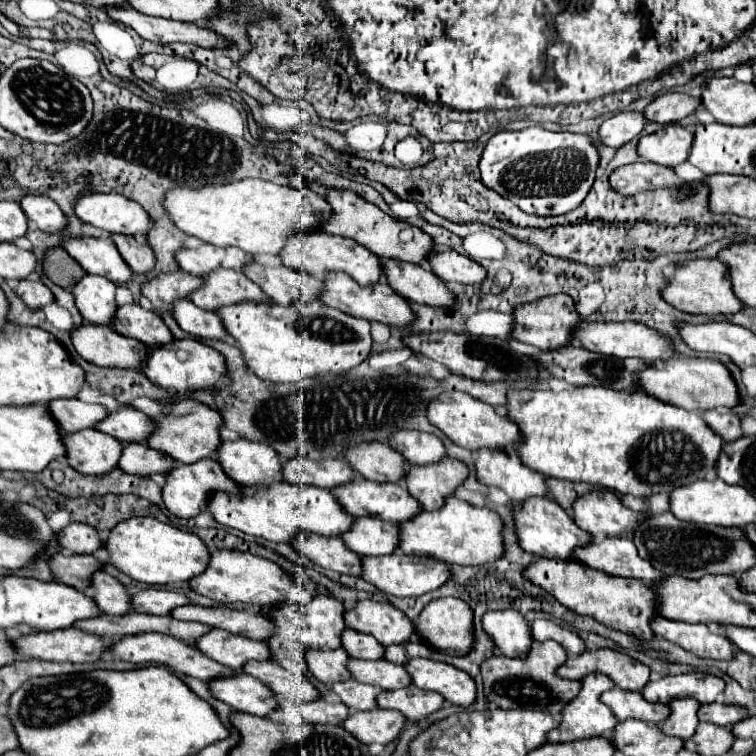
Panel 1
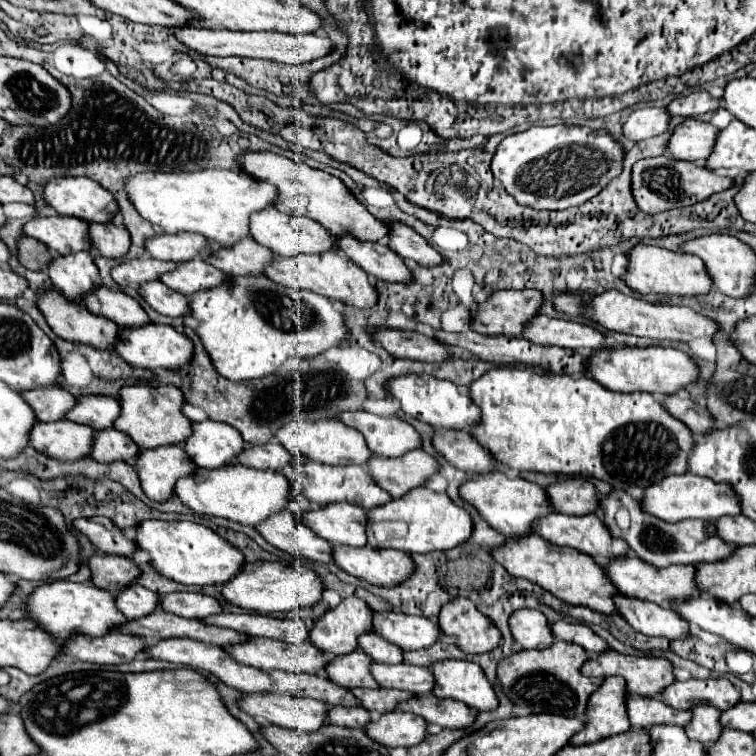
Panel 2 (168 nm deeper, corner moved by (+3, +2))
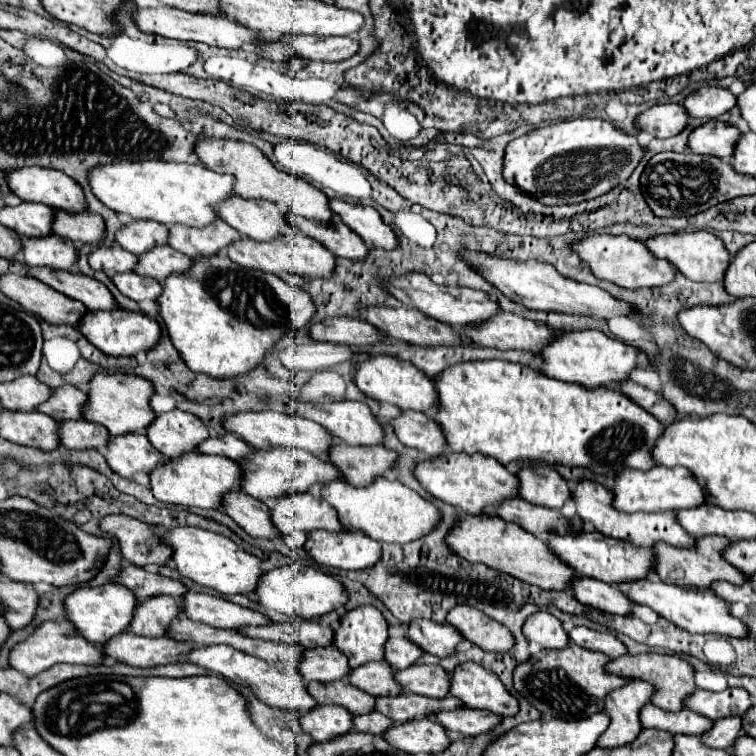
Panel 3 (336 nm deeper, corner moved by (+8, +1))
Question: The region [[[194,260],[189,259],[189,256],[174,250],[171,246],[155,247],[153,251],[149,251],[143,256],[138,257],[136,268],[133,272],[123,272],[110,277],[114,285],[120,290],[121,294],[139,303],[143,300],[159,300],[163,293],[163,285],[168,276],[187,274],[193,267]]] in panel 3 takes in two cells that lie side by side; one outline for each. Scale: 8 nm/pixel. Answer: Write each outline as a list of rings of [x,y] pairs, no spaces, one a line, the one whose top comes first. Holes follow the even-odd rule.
[[[171,246],[155,247],[143,256],[138,257],[134,272],[139,276],[165,282],[168,276],[187,274],[193,267],[194,260],[174,250]]]
[[[123,272],[110,277],[121,294],[139,303],[143,300],[159,300],[163,293],[162,283],[147,277],[139,276],[136,272]]]

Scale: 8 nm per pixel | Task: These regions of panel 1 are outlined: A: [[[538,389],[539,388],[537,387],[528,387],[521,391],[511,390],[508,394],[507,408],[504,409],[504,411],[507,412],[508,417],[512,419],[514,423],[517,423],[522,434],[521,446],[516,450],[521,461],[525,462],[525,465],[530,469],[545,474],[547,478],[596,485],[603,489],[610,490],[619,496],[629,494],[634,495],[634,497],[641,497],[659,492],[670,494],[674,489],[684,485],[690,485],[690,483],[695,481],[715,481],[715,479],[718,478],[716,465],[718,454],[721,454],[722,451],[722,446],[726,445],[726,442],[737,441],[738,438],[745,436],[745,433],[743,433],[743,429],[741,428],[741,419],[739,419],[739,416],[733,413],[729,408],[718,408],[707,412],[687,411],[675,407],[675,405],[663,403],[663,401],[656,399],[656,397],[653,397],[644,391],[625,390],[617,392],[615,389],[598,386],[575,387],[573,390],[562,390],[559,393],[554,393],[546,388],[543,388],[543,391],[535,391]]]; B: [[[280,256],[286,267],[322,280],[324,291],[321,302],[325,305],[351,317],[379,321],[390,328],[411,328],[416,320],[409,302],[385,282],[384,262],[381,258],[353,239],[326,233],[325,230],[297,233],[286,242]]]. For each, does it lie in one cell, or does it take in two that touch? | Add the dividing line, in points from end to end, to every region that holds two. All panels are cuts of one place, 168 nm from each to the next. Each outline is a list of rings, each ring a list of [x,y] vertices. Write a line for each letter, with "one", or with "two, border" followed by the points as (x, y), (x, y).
A: two, border (704, 412), (705, 423), (725, 442)
B: two, border (323, 280), (331, 272), (340, 271), (350, 276), (362, 286), (384, 280)

